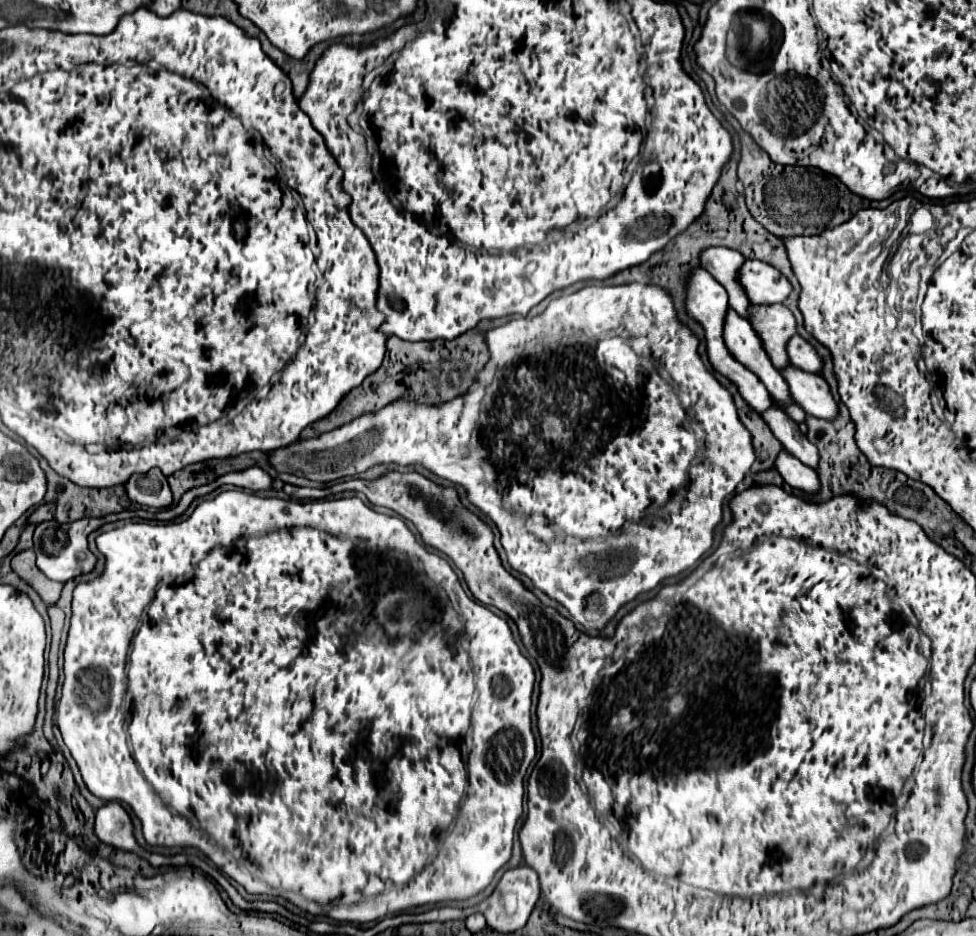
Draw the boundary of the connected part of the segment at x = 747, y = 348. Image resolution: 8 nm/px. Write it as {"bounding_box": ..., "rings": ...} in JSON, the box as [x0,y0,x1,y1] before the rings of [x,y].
{"bounding_box":[723,308,793,406],"rings":[[[727,308],[725,314],[723,340],[729,354],[745,368],[749,368],[753,374],[757,374],[757,378],[765,384],[765,388],[777,400],[779,406],[793,404],[793,400],[789,398],[789,386],[761,348],[761,340],[753,332],[751,324],[733,308]]]}

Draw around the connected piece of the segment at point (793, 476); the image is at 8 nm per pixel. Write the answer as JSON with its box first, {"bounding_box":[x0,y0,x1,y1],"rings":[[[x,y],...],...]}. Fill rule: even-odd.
{"bounding_box":[775,450,817,492],"rings":[[[781,450],[775,460],[775,470],[783,476],[783,480],[799,490],[805,492],[817,492],[817,474],[813,468],[801,464],[795,456],[789,456],[789,452]]]}

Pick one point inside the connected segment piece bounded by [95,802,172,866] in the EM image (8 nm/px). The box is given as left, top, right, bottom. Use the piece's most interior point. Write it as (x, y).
(113, 826)

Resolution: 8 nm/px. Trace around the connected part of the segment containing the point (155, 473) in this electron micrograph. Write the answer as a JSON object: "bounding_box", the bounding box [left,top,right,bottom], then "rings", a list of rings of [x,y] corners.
{"bounding_box":[125,468,173,508],"rings":[[[157,468],[145,474],[133,474],[125,488],[129,498],[137,504],[145,504],[151,508],[169,508],[173,502],[167,478]]]}

